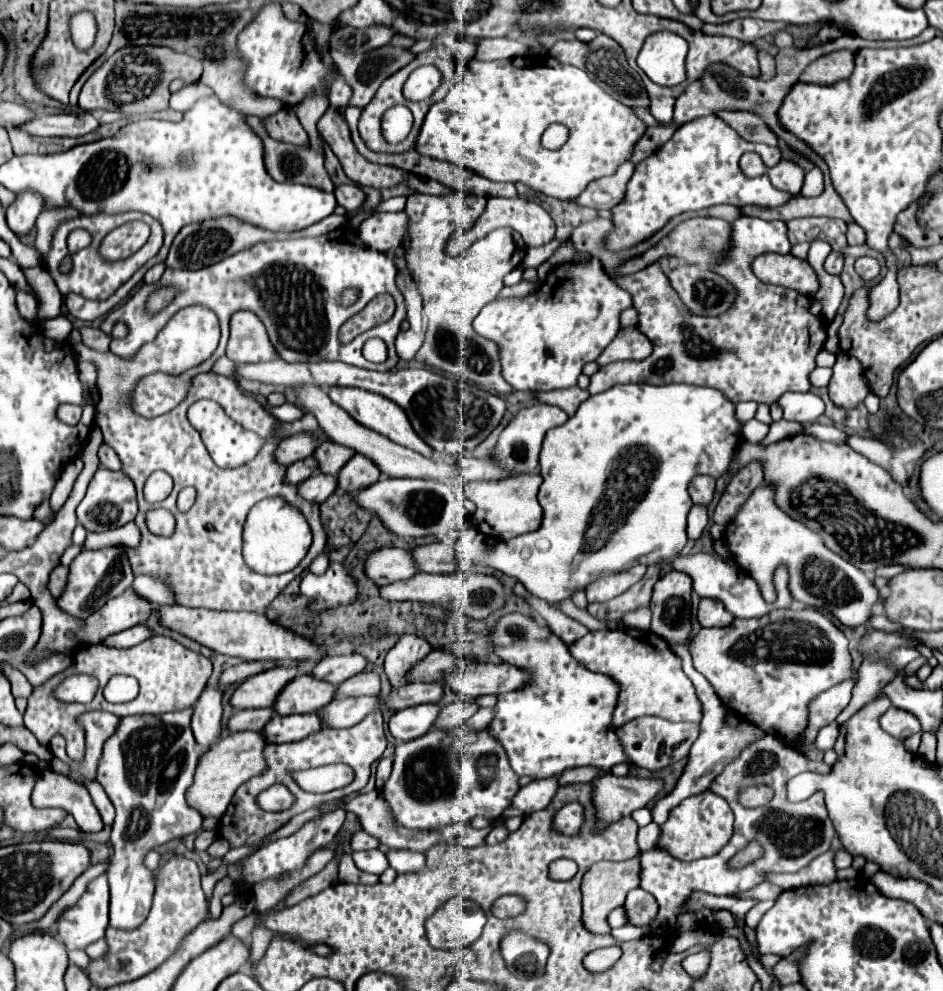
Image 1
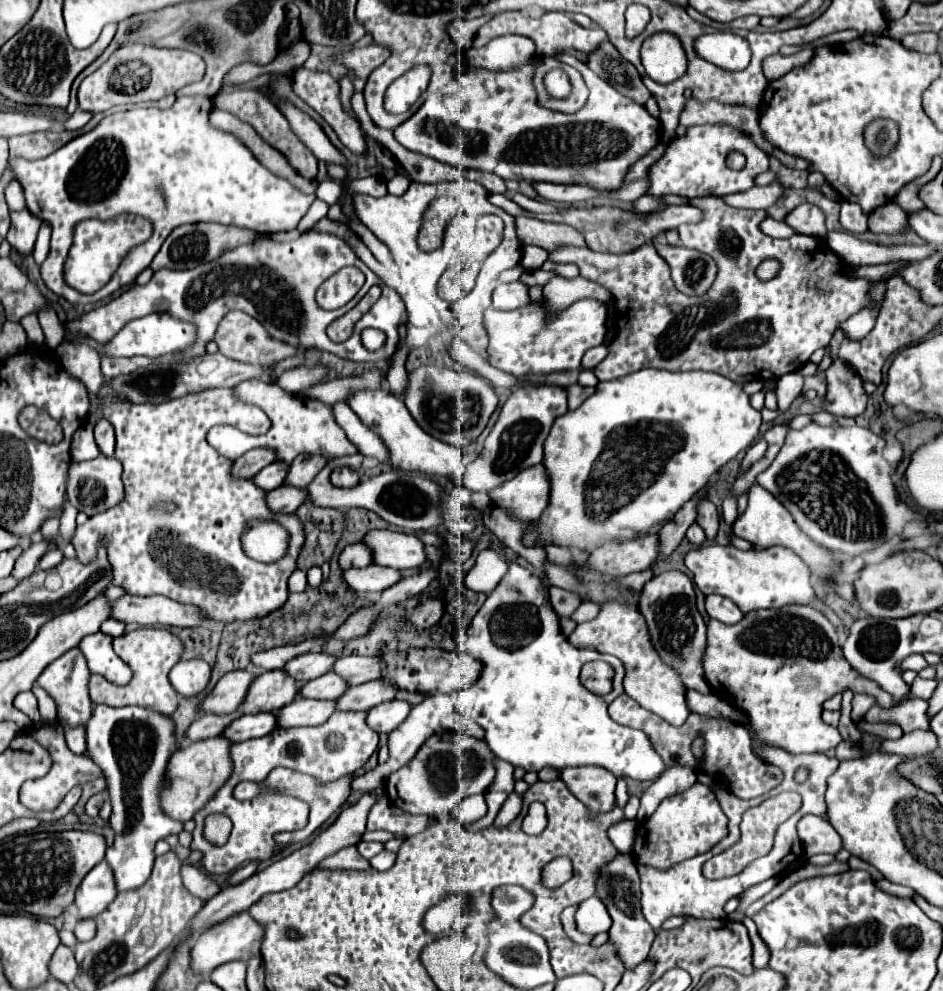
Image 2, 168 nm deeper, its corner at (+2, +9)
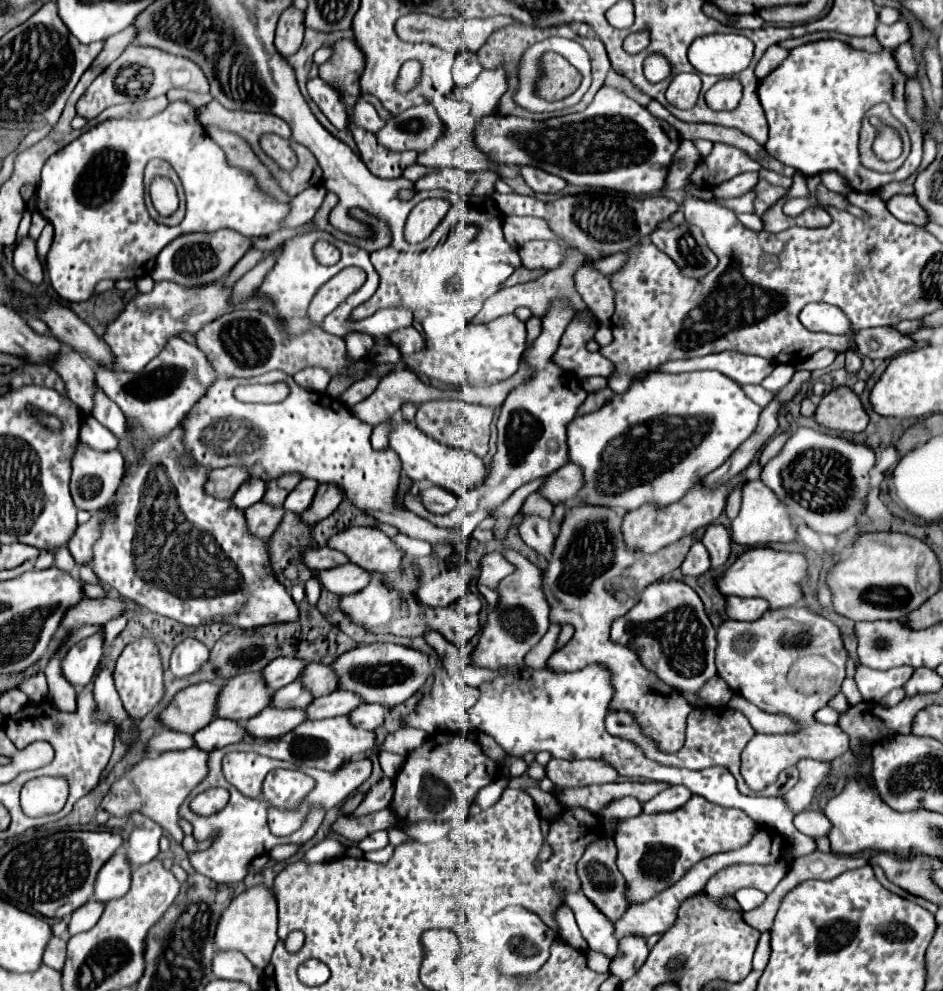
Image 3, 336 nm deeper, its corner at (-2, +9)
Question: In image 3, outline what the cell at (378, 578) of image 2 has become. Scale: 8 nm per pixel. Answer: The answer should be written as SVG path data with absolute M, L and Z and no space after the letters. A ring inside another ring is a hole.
M346 563L344 567L318 571L316 579L336 595L350 595L362 591L372 581L372 573L362 569L360 565Z

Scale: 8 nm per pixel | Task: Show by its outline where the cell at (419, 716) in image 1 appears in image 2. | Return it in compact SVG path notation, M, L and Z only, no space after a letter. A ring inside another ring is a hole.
M384 701L372 709L368 709L368 727L376 733L392 733L412 711L412 705L406 701Z

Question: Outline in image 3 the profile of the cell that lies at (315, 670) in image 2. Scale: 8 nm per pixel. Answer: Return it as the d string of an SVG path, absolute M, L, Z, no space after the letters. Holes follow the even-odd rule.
M278 657L274 659L264 671L264 679L268 679L270 687L276 691L296 679L300 679L302 671L306 669L308 661L306 659L296 659L296 657Z

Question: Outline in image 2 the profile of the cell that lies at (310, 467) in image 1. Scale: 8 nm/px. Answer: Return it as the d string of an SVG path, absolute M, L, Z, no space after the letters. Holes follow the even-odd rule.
M272 463L268 467L264 467L256 477L254 477L254 483L256 487L260 487L262 491L272 491L276 487L280 487L286 479L286 471L288 471L288 465L286 463Z

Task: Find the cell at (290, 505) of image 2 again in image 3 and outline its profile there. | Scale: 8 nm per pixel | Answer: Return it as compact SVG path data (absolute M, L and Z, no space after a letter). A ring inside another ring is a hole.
M258 501L252 507L248 507L244 513L248 517L248 529L254 535L262 535L262 539L266 539L276 531L276 527L280 525L286 511L284 511L282 505L272 507L266 501Z

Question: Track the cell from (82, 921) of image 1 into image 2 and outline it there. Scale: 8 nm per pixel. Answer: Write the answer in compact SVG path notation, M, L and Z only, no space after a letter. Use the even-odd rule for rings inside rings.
M106 861L98 863L80 883L76 891L76 907L80 919L94 919L102 913L118 895L116 881L112 879L112 869Z

